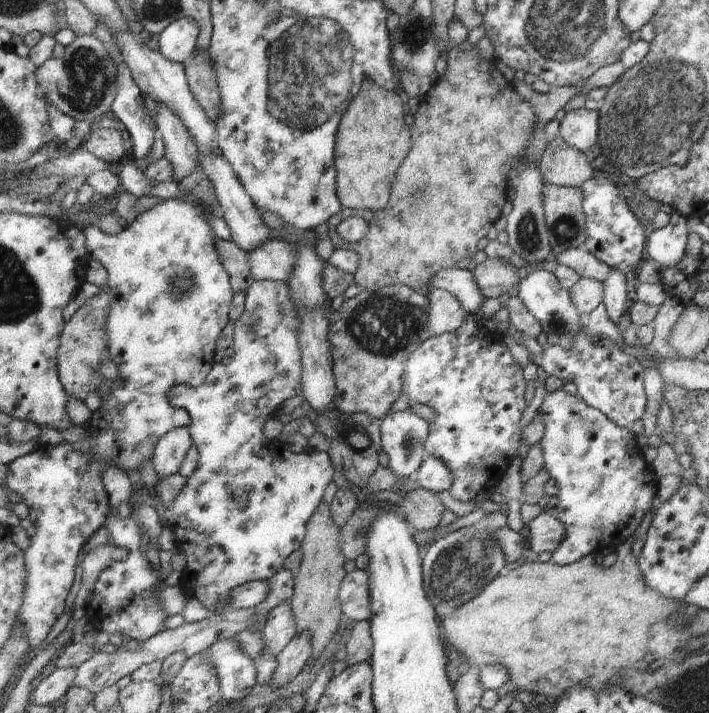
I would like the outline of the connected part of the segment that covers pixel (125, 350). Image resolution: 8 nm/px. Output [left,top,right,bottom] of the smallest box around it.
[6,193,234,648]

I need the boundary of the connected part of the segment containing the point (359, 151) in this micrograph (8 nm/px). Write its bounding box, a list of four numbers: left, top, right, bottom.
[337,78,411,213]

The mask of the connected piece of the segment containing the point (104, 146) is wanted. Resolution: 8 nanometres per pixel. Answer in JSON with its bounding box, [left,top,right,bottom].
[83,127,127,163]

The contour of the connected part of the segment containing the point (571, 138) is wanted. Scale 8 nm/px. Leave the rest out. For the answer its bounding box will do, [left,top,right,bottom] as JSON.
[559,108,599,154]

